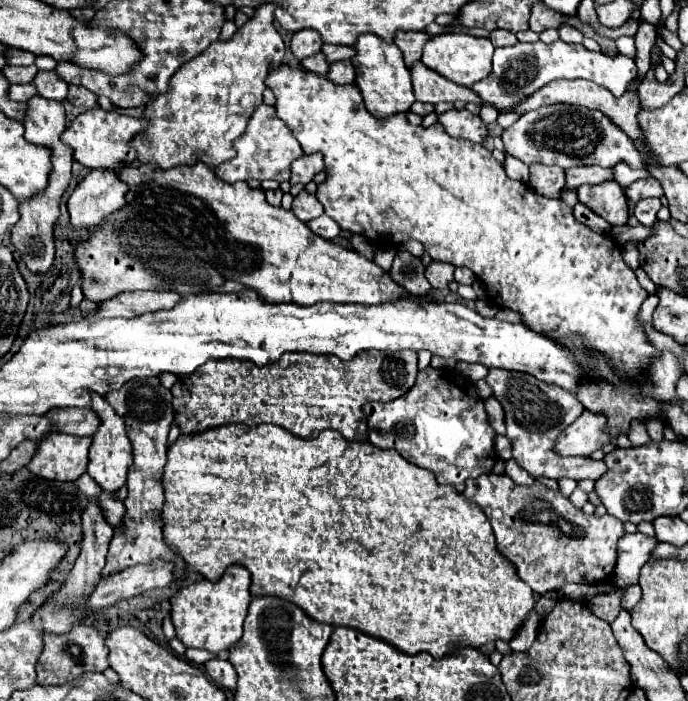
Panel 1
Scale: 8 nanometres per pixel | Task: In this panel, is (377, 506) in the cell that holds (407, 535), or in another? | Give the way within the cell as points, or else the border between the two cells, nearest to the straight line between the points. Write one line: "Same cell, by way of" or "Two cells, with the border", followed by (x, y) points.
Same cell, by way of (410, 530), (405, 515)

